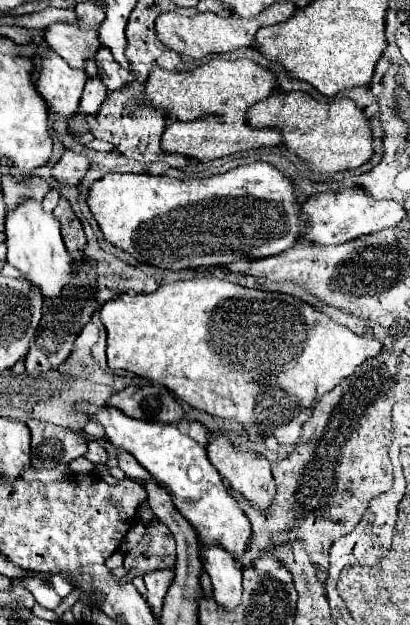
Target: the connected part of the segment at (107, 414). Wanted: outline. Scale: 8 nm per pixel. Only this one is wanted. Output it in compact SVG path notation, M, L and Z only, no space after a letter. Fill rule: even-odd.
M77 401L75 411L87 413L91 421L99 423L105 429L107 441L111 441L119 449L129 451L143 467L147 467L155 481L169 491L177 511L193 525L203 547L219 545L233 557L243 555L251 535L251 523L241 513L237 501L229 495L229 489L219 479L219 473L215 473L215 467L207 459L205 447L195 443L189 435L181 433L171 423L139 421L127 417L115 407L99 407L89 401Z

